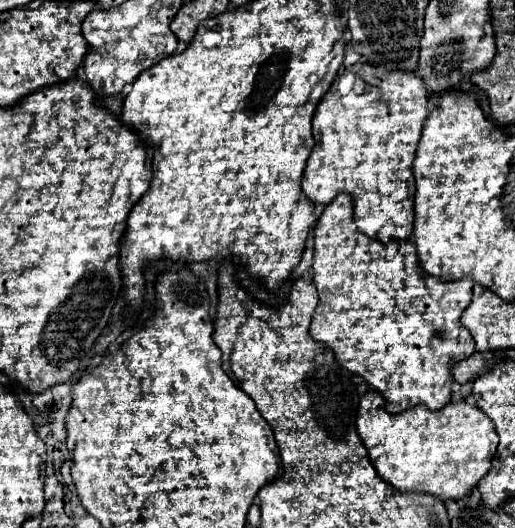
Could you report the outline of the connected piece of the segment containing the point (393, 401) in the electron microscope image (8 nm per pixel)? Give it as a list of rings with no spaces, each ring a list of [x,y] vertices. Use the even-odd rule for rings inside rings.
[[[341,195],[331,201],[315,225],[315,259],[313,285],[319,293],[319,305],[313,313],[309,335],[329,347],[341,367],[359,375],[369,387],[383,395],[387,413],[401,413],[415,405],[425,405],[429,411],[439,411],[451,401],[453,375],[451,369],[463,357],[475,353],[471,335],[461,325],[459,317],[471,303],[473,281],[443,283],[419,267],[415,245],[409,241],[373,241],[363,235],[353,221],[351,197]]]

